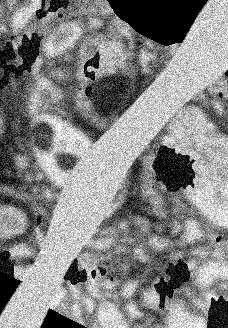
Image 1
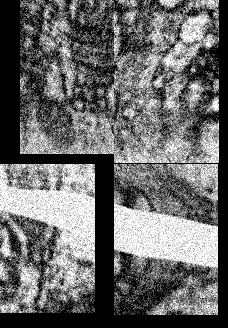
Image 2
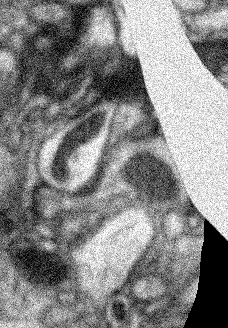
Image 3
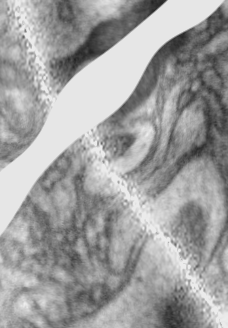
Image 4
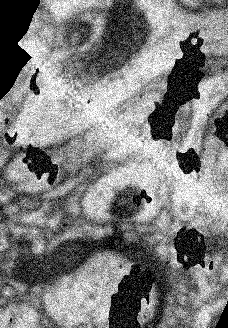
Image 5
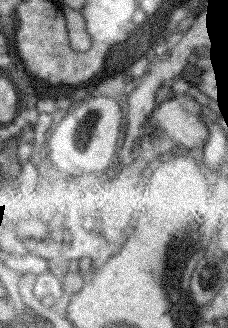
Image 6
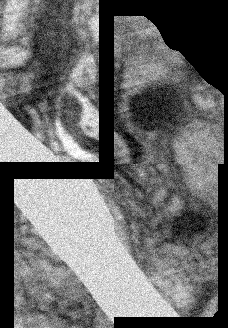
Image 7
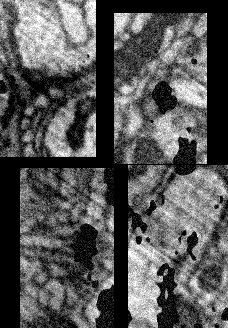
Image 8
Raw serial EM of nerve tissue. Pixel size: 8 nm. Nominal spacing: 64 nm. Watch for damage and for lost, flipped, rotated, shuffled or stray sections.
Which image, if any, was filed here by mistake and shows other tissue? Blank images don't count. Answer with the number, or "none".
2

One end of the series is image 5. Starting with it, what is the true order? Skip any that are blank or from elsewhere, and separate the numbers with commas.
5, 4, 6, 8, 1, 7, 3

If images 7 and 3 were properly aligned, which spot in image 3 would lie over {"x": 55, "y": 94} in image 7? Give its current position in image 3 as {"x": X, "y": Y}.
{"x": 102, "y": 103}

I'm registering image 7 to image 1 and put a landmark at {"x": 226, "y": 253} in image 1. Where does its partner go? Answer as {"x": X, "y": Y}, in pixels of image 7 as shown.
{"x": 191, "y": 241}

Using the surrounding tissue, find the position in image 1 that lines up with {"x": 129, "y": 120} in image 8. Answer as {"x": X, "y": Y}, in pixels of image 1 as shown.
{"x": 62, "y": 96}

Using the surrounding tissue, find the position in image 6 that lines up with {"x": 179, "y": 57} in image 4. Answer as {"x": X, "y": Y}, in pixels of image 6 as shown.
{"x": 158, "y": 51}

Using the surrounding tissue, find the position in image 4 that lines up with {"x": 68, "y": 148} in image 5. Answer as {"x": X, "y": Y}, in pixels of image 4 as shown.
{"x": 177, "y": 163}

